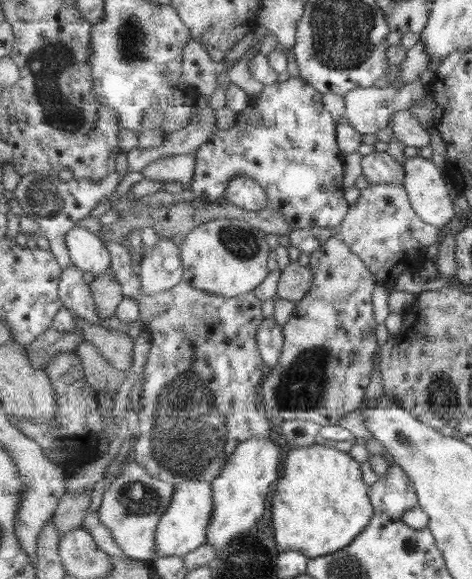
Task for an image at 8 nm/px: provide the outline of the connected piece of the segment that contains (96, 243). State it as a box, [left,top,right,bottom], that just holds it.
[66,226,116,279]

